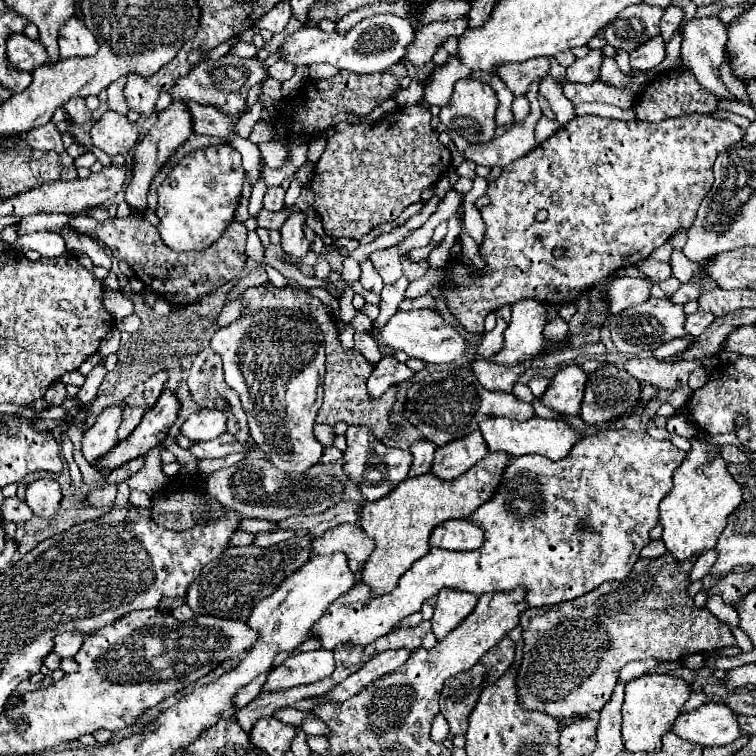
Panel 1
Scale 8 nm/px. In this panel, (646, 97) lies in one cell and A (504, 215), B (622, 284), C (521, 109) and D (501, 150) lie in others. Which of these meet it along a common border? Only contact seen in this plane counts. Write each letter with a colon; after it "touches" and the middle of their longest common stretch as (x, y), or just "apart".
A: touches (673, 116)
B: apart
C: apart
D: apart

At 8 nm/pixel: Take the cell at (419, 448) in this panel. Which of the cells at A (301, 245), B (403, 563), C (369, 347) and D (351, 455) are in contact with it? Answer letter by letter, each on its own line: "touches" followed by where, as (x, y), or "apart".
A: apart
B: touches (418, 476)
C: apart
D: touches (410, 463)

